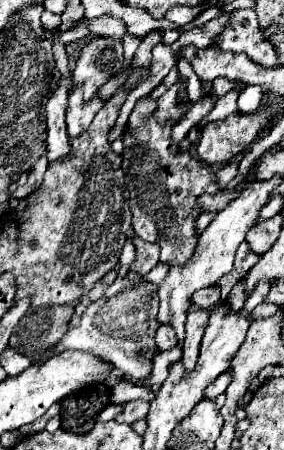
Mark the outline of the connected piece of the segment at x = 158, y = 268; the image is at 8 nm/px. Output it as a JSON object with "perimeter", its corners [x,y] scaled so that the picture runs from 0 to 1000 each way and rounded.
{"perimeter":[[[560,584],[504,618],[525,627],[546,629],[546,633],[560,633],[581,616],[581,609],[588,611],[595,596],[595,587]]]}

